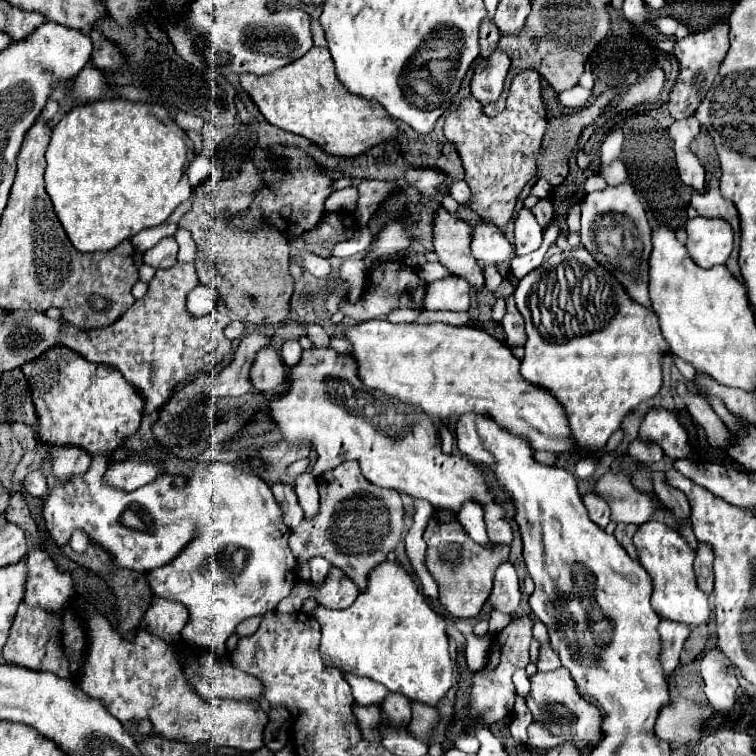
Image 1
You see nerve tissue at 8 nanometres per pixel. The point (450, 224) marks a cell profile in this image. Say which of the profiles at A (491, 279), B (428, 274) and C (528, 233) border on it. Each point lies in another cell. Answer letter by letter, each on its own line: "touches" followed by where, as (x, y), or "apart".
A: touches (482, 274)
B: touches (444, 267)
C: apart

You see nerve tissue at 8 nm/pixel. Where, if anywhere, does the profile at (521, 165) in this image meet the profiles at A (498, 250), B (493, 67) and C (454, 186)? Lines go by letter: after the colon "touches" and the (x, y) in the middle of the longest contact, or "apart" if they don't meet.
A: touches (491, 223)
B: touches (476, 100)
C: touches (469, 191)

